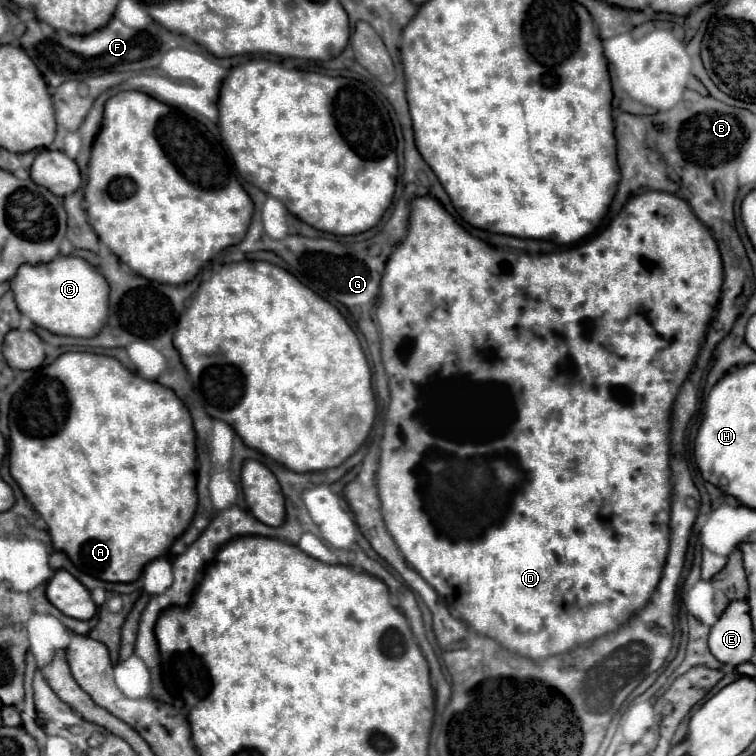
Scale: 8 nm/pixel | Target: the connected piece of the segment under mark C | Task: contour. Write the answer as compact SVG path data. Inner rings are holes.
M56 257L44 265L22 265L12 279L14 299L20 313L30 317L34 325L56 335L94 337L108 317L108 283L80 257Z

